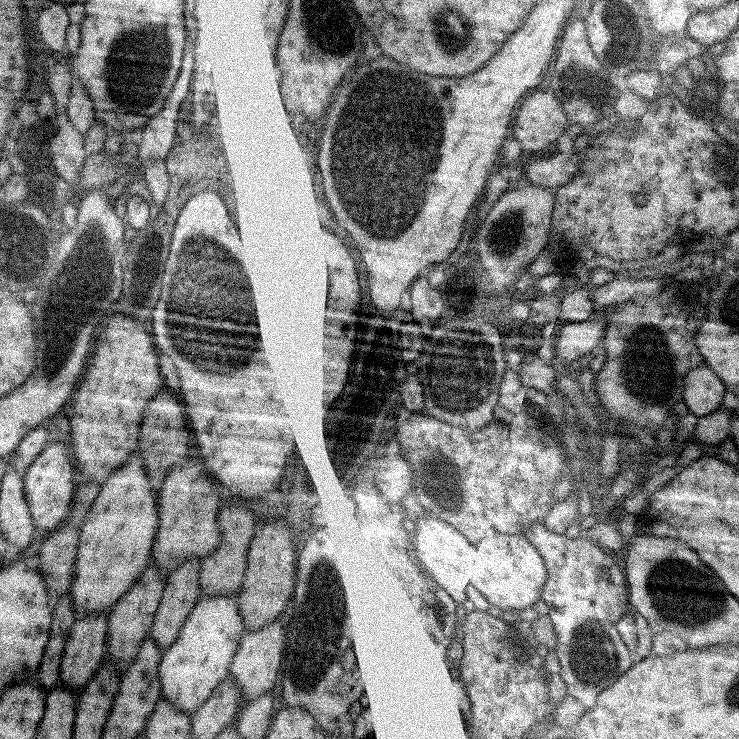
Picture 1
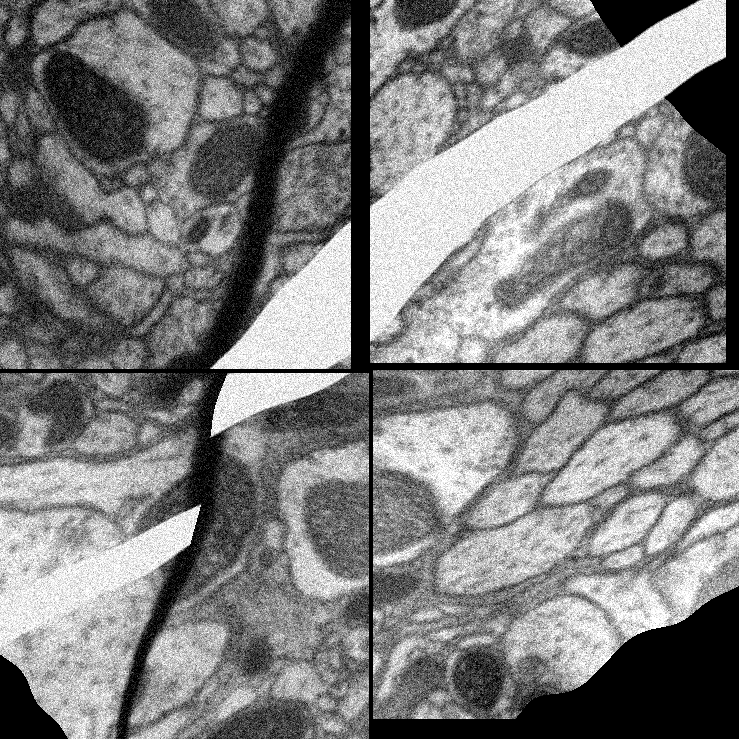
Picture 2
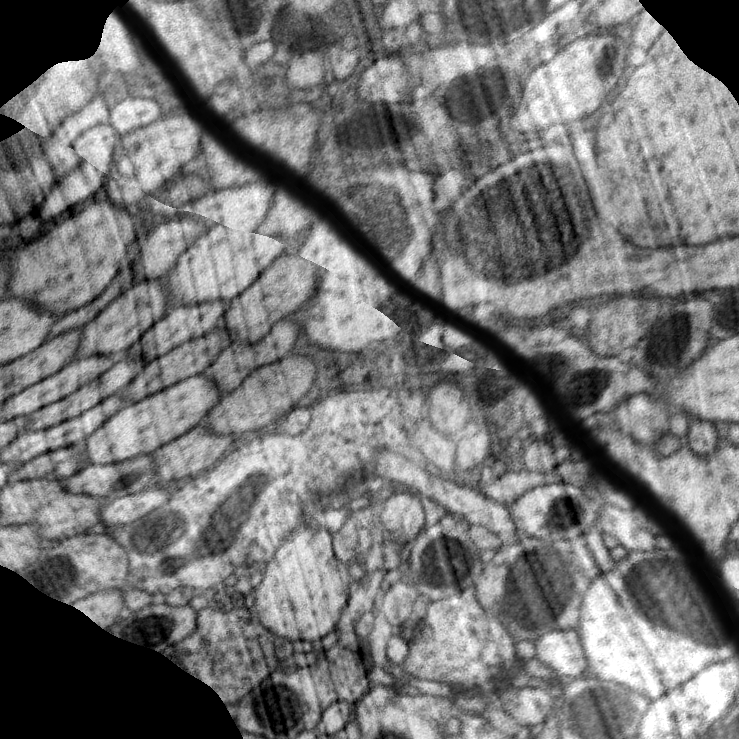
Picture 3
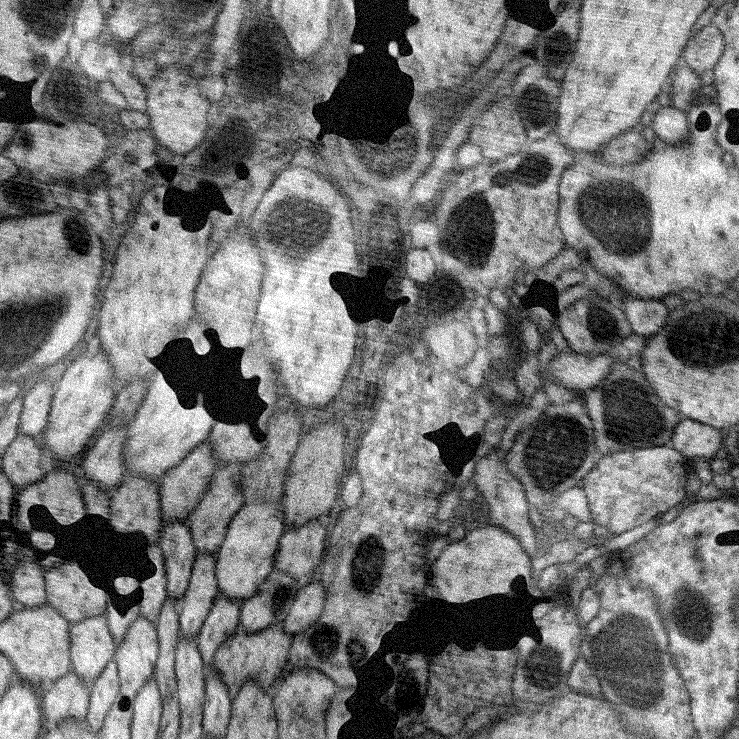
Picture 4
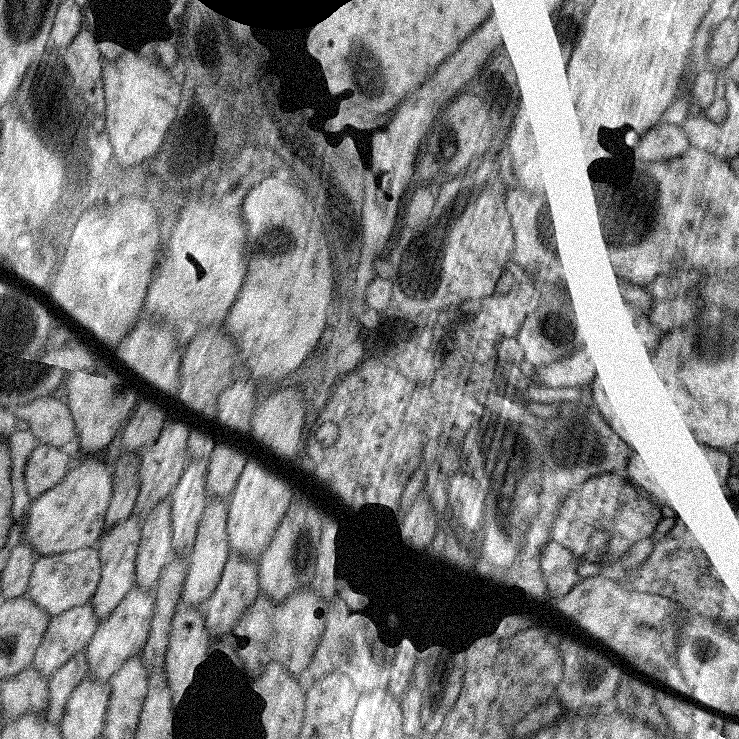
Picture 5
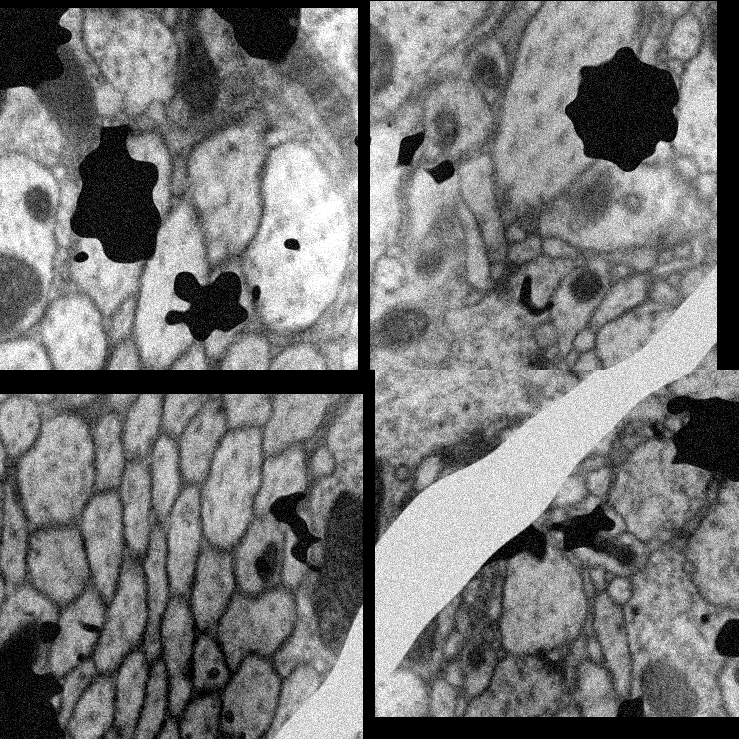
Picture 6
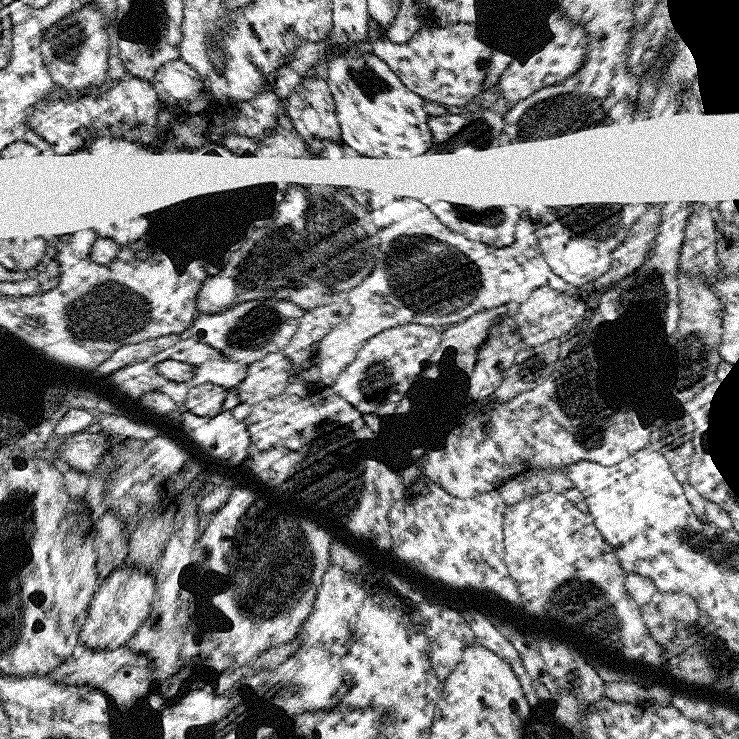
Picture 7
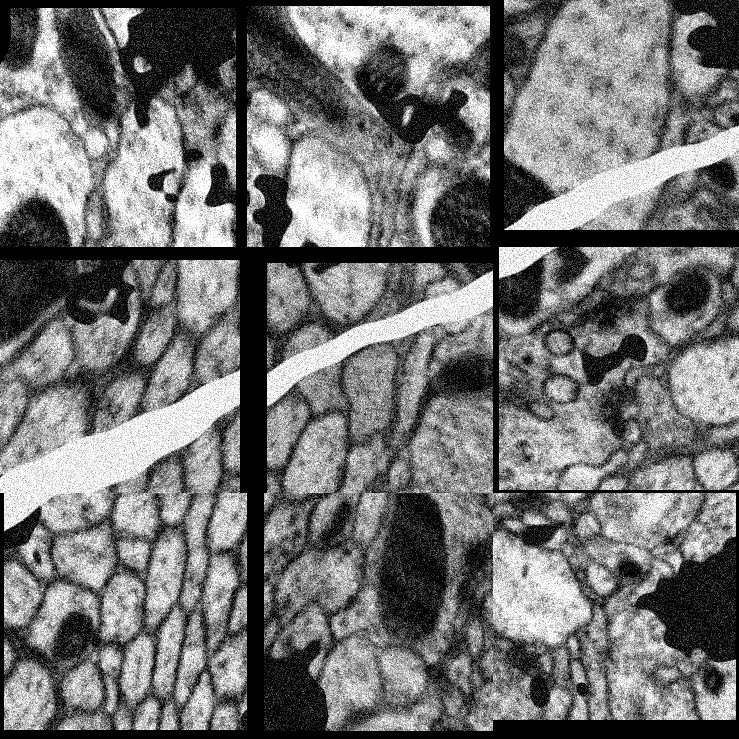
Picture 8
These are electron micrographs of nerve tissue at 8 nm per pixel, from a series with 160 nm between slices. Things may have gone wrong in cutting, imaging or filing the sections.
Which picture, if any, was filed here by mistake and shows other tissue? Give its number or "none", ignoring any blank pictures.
7

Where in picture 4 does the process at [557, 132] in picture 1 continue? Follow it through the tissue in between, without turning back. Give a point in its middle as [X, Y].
[500, 134]

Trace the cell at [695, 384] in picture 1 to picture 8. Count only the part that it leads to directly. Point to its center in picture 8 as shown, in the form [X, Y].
[718, 468]

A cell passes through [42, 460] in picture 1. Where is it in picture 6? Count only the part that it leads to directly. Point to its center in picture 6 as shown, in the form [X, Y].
[72, 331]

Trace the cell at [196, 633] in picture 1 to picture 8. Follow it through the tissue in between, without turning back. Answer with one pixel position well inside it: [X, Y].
[313, 478]

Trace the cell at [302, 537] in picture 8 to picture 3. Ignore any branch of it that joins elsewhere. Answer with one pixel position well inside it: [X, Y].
[60, 466]

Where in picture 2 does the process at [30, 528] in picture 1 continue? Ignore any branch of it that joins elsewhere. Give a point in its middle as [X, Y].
[670, 527]

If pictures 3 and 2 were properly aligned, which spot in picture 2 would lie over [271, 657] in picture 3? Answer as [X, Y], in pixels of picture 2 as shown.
[436, 44]

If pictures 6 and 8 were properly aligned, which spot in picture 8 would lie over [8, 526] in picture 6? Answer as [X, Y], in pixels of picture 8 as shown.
[26, 558]

